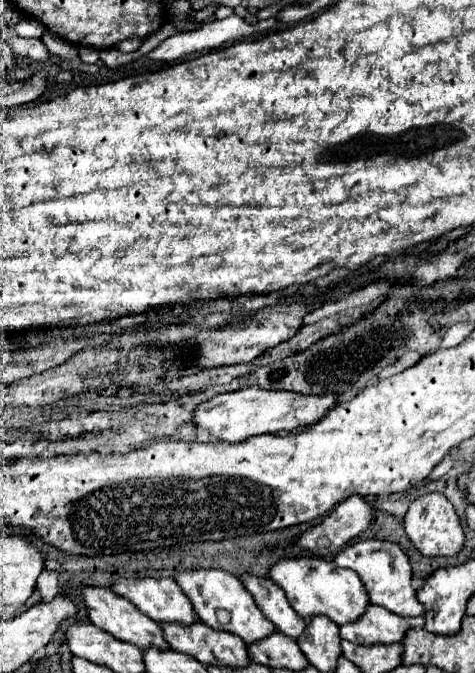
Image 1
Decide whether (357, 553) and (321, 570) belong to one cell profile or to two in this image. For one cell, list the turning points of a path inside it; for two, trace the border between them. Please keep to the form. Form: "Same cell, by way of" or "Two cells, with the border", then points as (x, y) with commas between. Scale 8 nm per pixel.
Two cells, with the border (331, 559), (336, 566), (353, 570), (353, 573), (360, 577), (365, 589), (368, 591), (371, 605)

